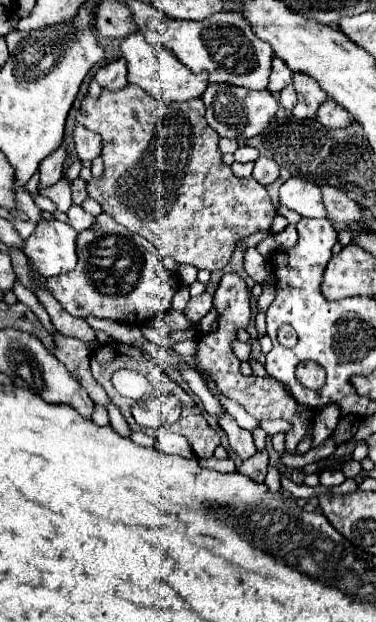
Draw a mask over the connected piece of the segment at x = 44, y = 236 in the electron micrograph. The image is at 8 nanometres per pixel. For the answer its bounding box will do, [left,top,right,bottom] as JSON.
[25,221,77,275]

